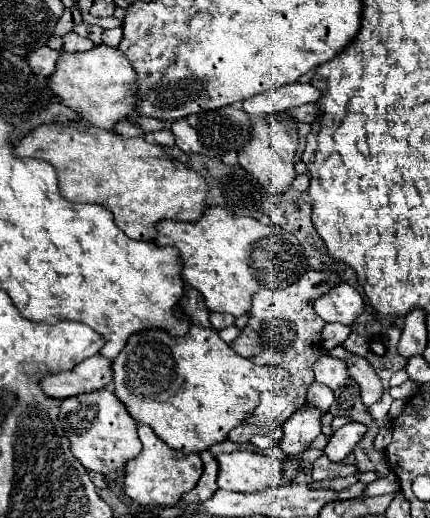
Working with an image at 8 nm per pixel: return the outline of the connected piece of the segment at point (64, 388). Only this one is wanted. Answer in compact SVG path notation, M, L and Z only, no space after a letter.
M99 354L85 358L73 370L49 374L41 380L41 390L53 398L69 398L81 392L105 388L111 382L111 362Z

